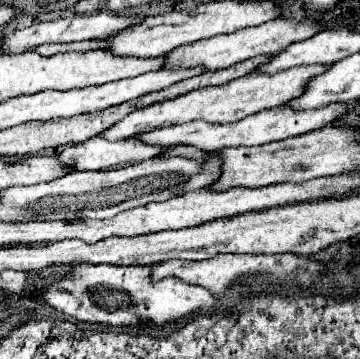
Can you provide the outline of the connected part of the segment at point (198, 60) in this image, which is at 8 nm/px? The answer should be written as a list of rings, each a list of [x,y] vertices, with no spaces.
[[[274,19],[274,21],[262,23],[262,25],[254,27],[254,29],[240,29],[238,33],[210,37],[208,41],[196,41],[194,45],[182,45],[182,47],[170,51],[170,55],[166,55],[166,65],[168,65],[168,69],[204,65],[208,71],[216,71],[216,69],[232,67],[234,63],[246,61],[246,59],[256,57],[256,55],[282,51],[292,43],[314,37],[322,29],[324,29],[324,23],[318,23],[318,21],[278,21],[278,19]]]

